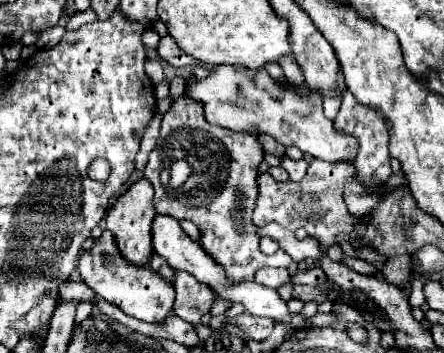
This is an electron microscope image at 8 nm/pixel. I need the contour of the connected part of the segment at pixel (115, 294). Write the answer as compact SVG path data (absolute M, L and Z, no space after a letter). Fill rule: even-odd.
M104 231L102 237L94 241L90 251L82 253L78 271L82 283L86 283L108 303L120 307L130 317L146 323L160 323L172 313L174 287L170 283L164 283L164 279L160 279L150 267L132 267L130 263L126 263L126 259L120 259L120 251L116 251L116 241L112 239L110 231Z

